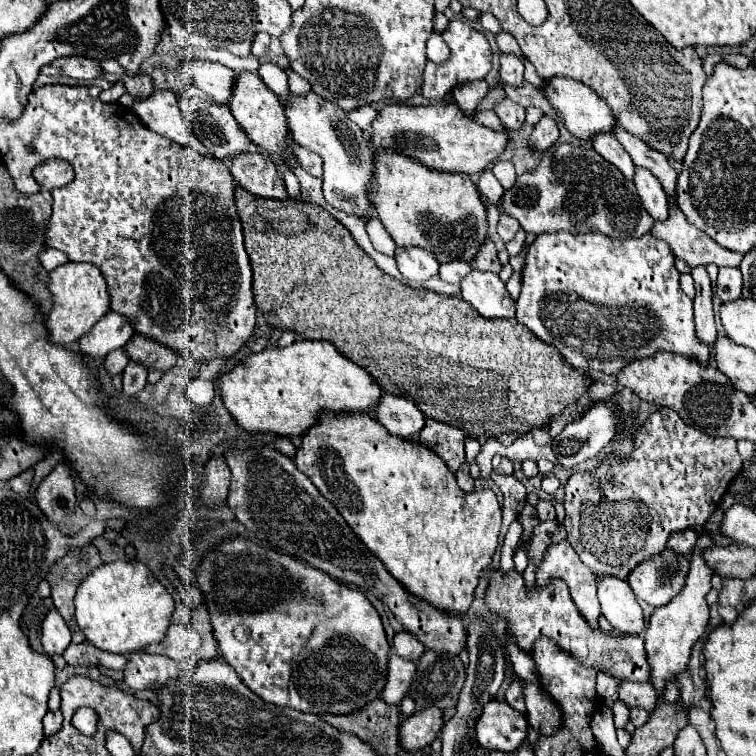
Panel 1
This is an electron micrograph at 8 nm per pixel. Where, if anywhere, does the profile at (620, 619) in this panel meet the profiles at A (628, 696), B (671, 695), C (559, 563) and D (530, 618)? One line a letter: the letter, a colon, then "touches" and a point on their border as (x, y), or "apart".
A: apart
B: apart
C: touches (596, 595)
D: touches (630, 633)

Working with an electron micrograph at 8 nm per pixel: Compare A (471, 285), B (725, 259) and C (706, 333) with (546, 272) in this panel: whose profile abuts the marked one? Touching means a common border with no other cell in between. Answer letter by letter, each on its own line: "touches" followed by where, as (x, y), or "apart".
A: touches (515, 309)
B: touches (665, 242)
C: touches (694, 327)

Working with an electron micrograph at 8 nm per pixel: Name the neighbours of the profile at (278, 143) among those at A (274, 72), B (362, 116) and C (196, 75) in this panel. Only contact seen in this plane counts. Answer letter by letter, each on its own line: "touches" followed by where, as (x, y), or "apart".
A: touches (268, 86)
B: apart
C: touches (232, 86)

